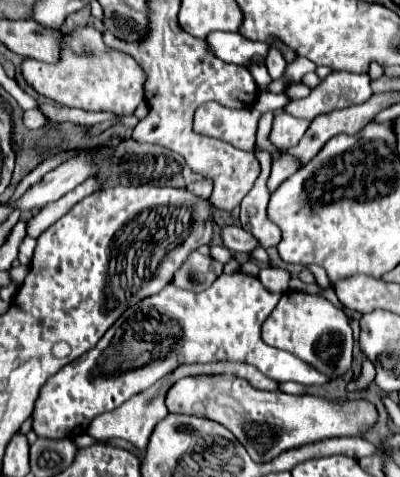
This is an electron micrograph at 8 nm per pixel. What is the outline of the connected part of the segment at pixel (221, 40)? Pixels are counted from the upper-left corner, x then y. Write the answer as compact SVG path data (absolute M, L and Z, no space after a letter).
M213 31L205 37L205 41L207 41L209 53L213 53L221 61L233 63L233 65L255 63L259 59L265 59L265 55L269 51L269 47L265 47L265 43L249 41L239 33Z

